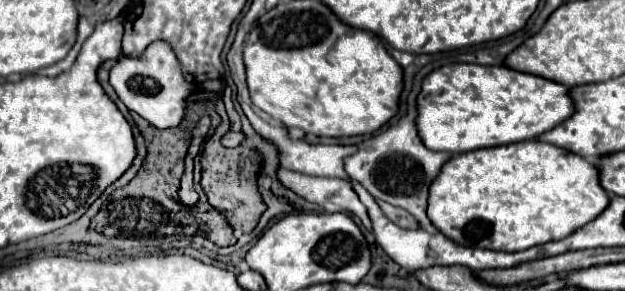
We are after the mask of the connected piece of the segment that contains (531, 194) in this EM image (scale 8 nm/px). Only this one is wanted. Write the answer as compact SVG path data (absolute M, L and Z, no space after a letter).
M525 140L507 146L503 144L455 154L443 164L437 180L433 180L433 184L429 186L427 202L429 220L435 228L439 228L443 236L453 240L455 244L465 246L467 230L467 246L471 248L515 252L569 236L603 212L603 208L609 204L609 194L599 184L597 168L585 158L547 142Z

